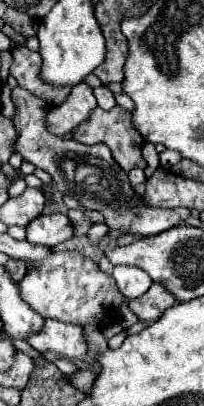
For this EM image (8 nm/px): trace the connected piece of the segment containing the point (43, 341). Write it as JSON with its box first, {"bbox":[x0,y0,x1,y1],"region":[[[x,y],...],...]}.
{"bbox":[25,319,87,359],"region":[[[45,319],[43,329],[25,339],[37,351],[55,351],[71,359],[83,359],[87,343],[83,337],[83,327],[63,323],[57,319]]]}

